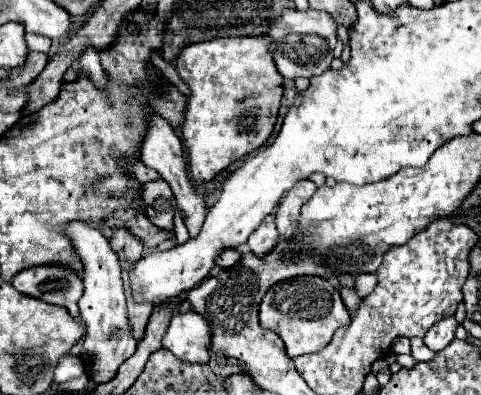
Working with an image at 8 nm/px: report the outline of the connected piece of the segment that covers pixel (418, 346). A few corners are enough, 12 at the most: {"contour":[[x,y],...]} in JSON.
{"contour":[[421,338],[411,340],[411,356],[417,362],[429,362],[435,352]]}

